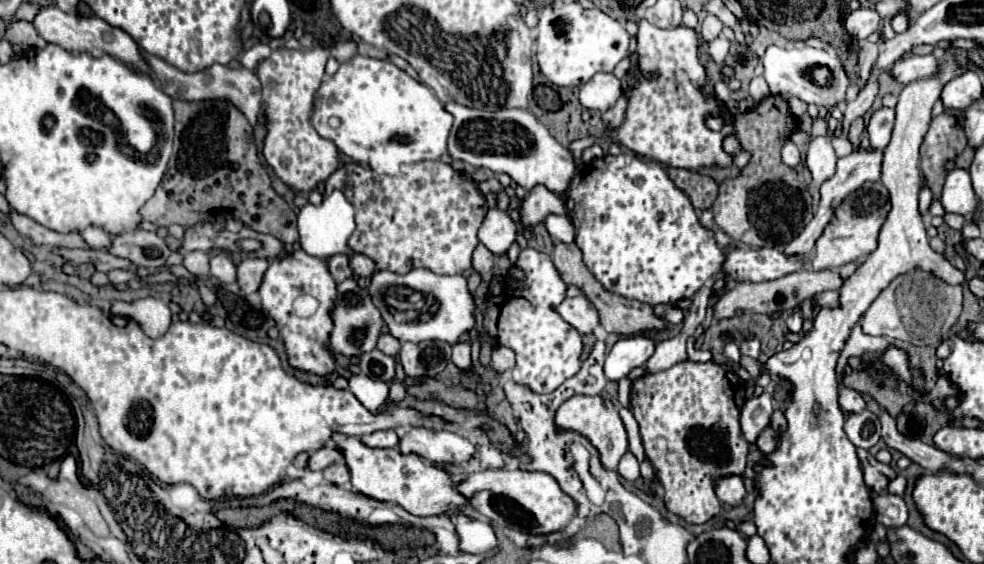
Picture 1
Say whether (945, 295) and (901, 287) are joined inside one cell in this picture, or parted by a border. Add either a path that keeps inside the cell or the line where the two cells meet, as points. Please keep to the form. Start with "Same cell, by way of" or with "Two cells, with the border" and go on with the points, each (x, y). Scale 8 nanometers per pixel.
Same cell, by way of (922, 297)

